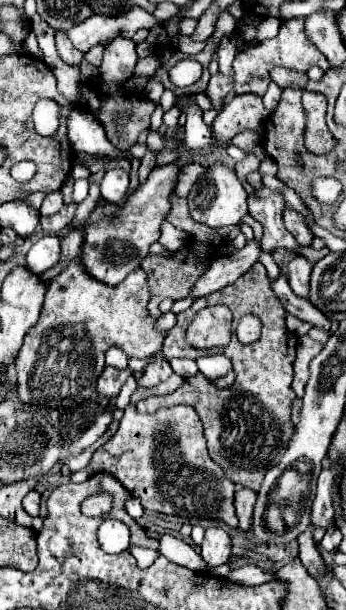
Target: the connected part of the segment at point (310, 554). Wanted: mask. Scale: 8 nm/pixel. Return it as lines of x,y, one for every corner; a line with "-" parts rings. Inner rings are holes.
309,524
307,530
297,536
297,542
299,542
299,560
301,560
303,566
315,576
315,574
323,572
325,562
323,562
323,558
321,558
321,552
319,552
315,540
313,540
313,530
315,530
315,526

